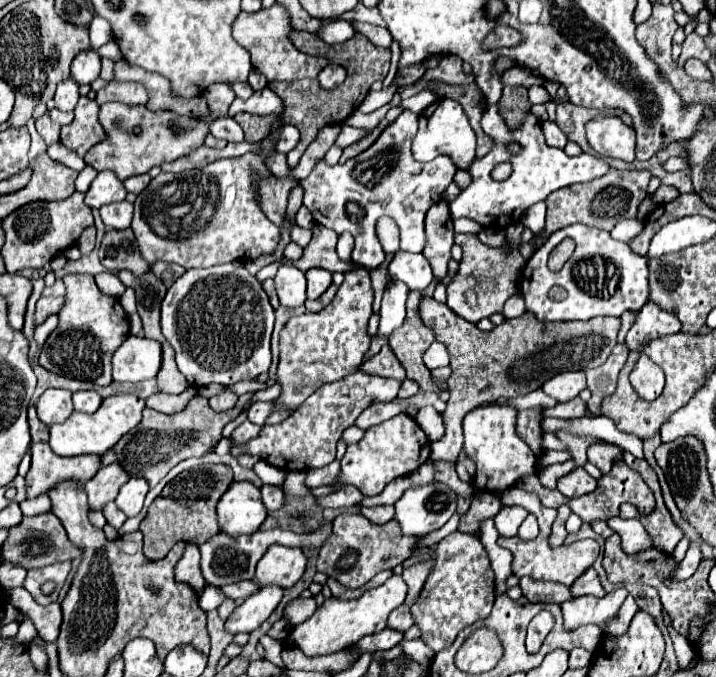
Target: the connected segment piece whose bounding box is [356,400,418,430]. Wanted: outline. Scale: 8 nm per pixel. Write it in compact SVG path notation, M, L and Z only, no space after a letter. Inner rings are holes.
M392 400L392 402L378 402L378 404L368 406L368 410L364 410L364 414L358 416L356 426L362 428L362 430L368 430L370 426L376 426L380 422L386 422L386 420L394 418L396 414L408 414L408 416L414 418L418 414L418 408L402 404L402 402L396 402L396 400Z

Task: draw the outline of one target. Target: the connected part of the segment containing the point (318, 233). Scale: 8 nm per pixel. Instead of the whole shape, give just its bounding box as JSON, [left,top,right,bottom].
[282,226,356,272]

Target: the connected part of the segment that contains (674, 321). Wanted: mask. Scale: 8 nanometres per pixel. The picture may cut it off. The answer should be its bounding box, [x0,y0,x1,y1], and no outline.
[626,300,680,350]

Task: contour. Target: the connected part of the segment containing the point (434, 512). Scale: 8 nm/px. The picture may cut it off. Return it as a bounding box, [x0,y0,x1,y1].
[394,482,456,536]

